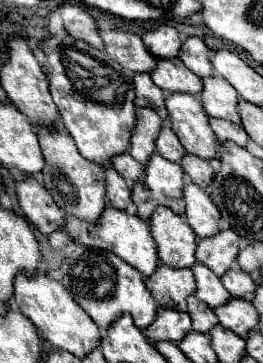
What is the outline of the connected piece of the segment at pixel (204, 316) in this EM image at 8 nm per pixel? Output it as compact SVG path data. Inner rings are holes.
M189 296L189 298L187 298L187 304L189 304L189 310L187 310L187 312L189 312L191 320L193 320L193 330L195 330L195 332L207 334L213 326L219 324L215 312L213 312L209 306L205 306L205 302L197 300L195 296Z

